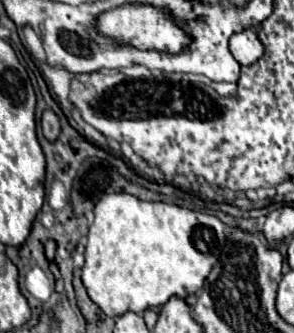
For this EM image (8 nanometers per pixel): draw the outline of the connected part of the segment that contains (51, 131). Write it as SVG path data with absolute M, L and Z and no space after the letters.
M43 111L43 115L41 115L41 131L43 131L43 135L45 135L45 139L49 139L49 141L55 141L57 137L59 137L59 133L61 133L61 127L59 127L59 119L57 119L57 115L53 113L53 111Z

